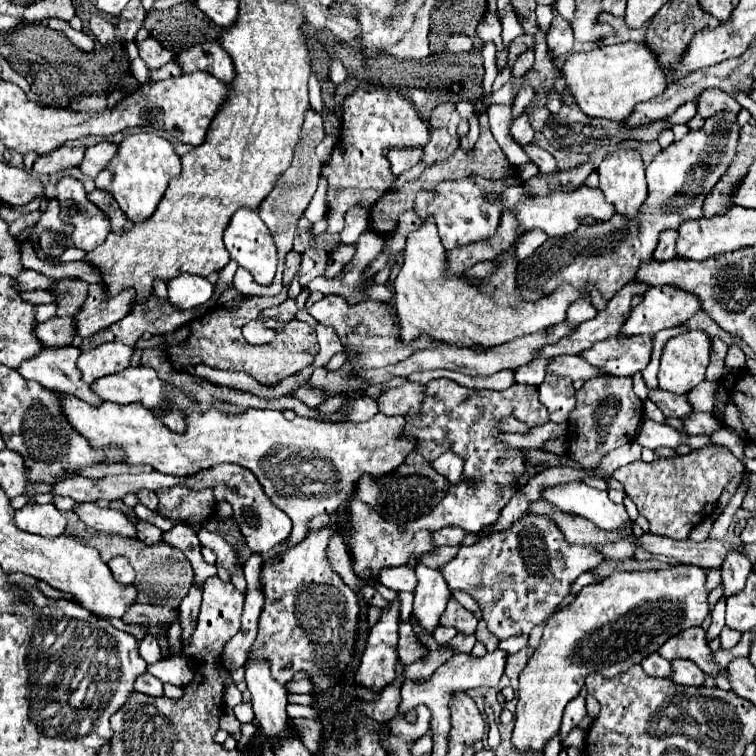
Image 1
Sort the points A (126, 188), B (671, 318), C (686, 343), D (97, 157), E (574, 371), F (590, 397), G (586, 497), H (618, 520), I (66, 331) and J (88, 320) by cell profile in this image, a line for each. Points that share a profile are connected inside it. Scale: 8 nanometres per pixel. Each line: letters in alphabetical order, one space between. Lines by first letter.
A
B
C
D
E
F
G H
I
J

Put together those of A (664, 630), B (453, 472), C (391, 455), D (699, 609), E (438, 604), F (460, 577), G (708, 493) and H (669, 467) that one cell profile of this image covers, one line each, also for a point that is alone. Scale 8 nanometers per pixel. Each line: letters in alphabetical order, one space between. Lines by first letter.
A D
B
C
E
F
G H

